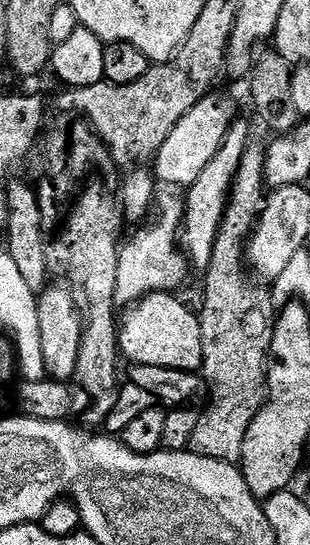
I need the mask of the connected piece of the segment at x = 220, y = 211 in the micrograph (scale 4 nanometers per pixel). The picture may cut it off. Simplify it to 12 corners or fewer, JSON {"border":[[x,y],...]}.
{"border":[[233,122],[187,188],[178,242],[193,268],[212,264],[232,182],[252,131]]}

